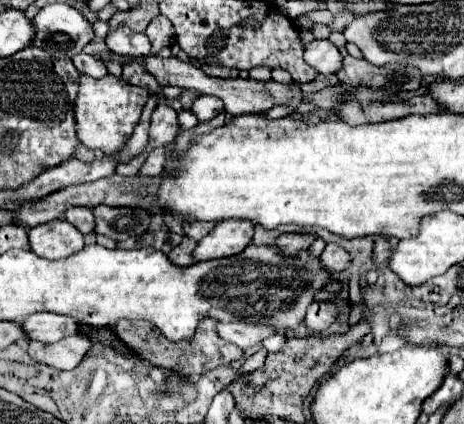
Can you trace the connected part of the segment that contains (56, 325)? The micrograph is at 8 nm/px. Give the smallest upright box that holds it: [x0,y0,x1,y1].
[21,313,77,343]

